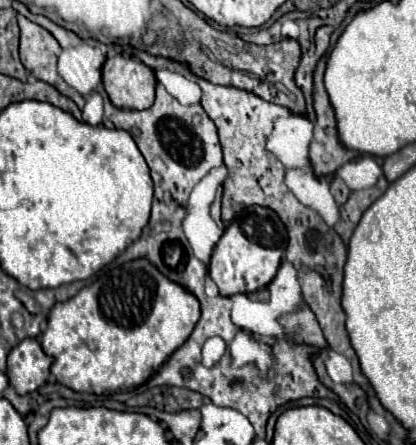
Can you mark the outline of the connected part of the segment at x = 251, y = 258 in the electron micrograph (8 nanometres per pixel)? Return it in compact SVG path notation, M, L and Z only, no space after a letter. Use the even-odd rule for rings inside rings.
M250 206L230 222L230 226L224 230L222 238L214 246L208 274L220 288L222 296L256 292L258 288L268 286L270 280L276 276L284 252L286 232L284 226L280 226L280 218L268 208Z

